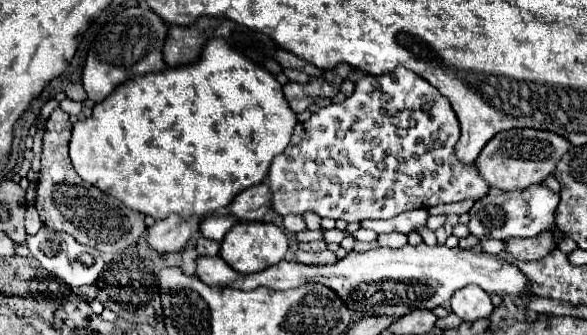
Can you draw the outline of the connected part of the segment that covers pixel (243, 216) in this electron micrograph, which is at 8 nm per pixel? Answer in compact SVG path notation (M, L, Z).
M263 182L257 186L251 186L249 190L243 190L227 206L227 212L233 214L239 222L261 220L267 210L271 210L271 192L269 192L269 186Z

